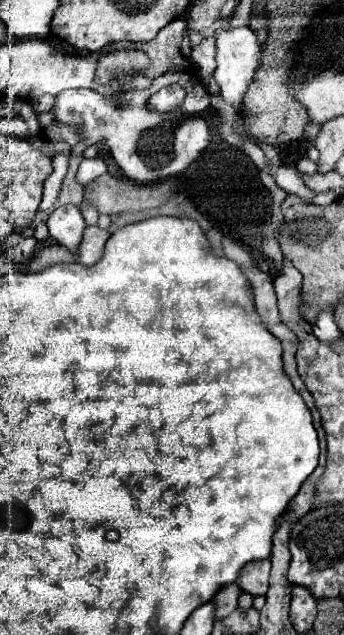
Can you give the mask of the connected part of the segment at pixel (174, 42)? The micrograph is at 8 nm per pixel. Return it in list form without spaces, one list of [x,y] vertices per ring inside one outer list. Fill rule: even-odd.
[[[176,19],[168,23],[148,43],[116,43],[108,51],[122,49],[122,47],[144,51],[150,57],[150,67],[148,67],[150,77],[158,77],[176,67],[182,71],[192,71],[194,67],[190,61],[190,39],[188,39],[184,19]]]

